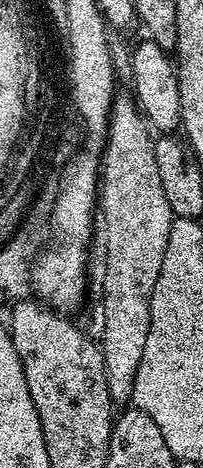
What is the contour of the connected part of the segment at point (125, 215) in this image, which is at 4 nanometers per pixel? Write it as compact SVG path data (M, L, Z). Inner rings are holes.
M116 91L101 149L101 220L103 216L103 232L107 235L107 265L103 268L101 301L105 326L101 347L105 378L116 405L126 405L133 394L137 366L141 354L145 354L145 338L149 338L153 286L157 286L157 274L161 274L165 242L169 242L169 226L173 219L157 170L155 142L153 129L139 111L134 95L130 91Z

